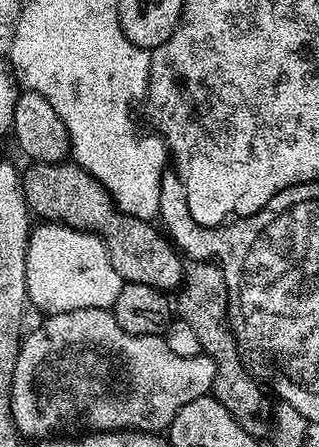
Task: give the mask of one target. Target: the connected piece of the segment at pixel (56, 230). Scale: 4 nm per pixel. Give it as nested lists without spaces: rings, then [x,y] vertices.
[[[51,221],[39,222],[31,230],[26,250],[26,298],[33,310],[35,307],[48,316],[76,309],[110,309],[120,297],[122,285],[101,235]]]

